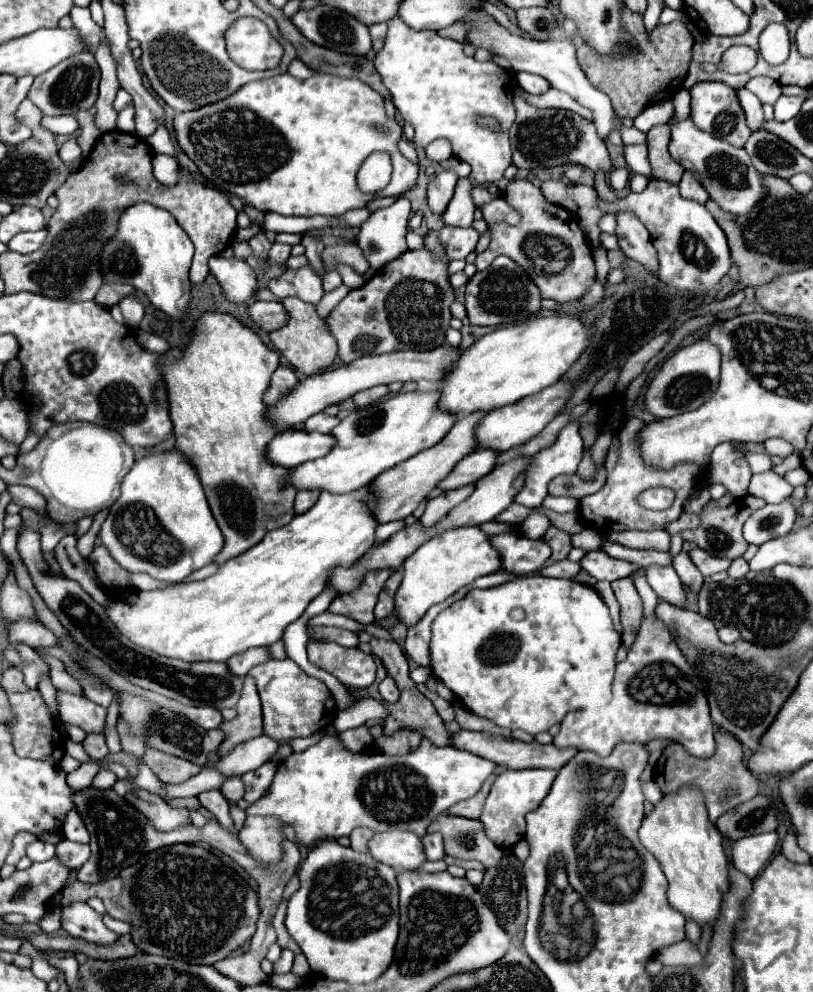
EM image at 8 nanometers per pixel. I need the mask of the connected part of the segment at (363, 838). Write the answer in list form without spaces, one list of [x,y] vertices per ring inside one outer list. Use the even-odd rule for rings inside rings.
[[[356,828],[352,834],[350,834],[350,840],[352,840],[352,848],[356,852],[368,852],[368,842],[370,838],[374,836],[374,832],[370,828]]]

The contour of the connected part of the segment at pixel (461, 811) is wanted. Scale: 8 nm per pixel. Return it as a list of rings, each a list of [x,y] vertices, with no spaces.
[[[490,776],[486,780],[486,784],[480,788],[480,792],[476,796],[472,796],[470,800],[464,800],[464,802],[458,802],[454,804],[454,808],[448,810],[448,814],[456,814],[456,816],[464,816],[464,818],[480,818],[482,814],[482,806],[484,806],[484,800],[490,792],[490,786],[494,784],[494,778],[496,776]]]

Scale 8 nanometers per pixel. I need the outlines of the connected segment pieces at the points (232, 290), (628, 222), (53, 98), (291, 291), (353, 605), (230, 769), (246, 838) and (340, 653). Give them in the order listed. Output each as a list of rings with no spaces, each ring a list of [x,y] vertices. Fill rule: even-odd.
[[[214,256],[210,260],[210,272],[218,278],[224,296],[234,304],[250,300],[256,292],[256,274],[244,260]]]
[[[618,212],[618,226],[616,226],[616,238],[620,242],[620,250],[642,264],[650,268],[650,272],[658,270],[658,260],[656,260],[656,250],[650,240],[650,232],[646,226],[634,216],[632,212]]]
[[[82,52],[82,56],[72,56],[64,60],[50,72],[34,78],[34,84],[28,92],[28,98],[48,116],[62,116],[62,114],[76,114],[80,110],[90,110],[98,98],[98,82],[100,82],[100,68],[94,60],[92,52]]]
[[[304,266],[298,270],[286,270],[280,278],[274,278],[268,282],[268,290],[276,298],[298,296],[308,304],[318,304],[324,296],[322,278],[310,266]]]
[[[382,568],[382,570],[372,570],[370,574],[364,576],[362,584],[350,592],[350,594],[342,594],[338,596],[328,612],[332,614],[342,614],[348,618],[354,618],[356,622],[362,624],[372,624],[374,622],[374,606],[378,602],[378,594],[384,588],[384,582],[388,580],[388,576],[394,572],[394,568]]]
[[[262,734],[254,740],[238,744],[230,754],[226,754],[224,758],[220,758],[218,762],[208,764],[208,766],[216,768],[226,778],[242,776],[250,770],[260,768],[264,762],[268,762],[270,756],[276,752],[276,748],[278,748],[278,742],[272,740],[270,736]]]
[[[248,816],[244,822],[244,828],[238,832],[240,840],[248,846],[250,854],[260,864],[274,864],[282,858],[282,824],[274,818],[264,816]]]
[[[310,640],[308,642],[308,658],[310,658],[312,664],[316,664],[316,666],[324,668],[326,672],[334,674],[348,688],[358,688],[358,690],[368,688],[376,678],[376,664],[374,664],[372,654],[364,654],[358,648],[344,648],[344,646],[334,644],[334,642],[314,642],[314,640]]]

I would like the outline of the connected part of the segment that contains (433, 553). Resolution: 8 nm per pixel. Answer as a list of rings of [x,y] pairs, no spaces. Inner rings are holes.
[[[460,526],[432,536],[404,562],[404,580],[396,592],[396,614],[400,622],[412,626],[426,610],[448,596],[458,592],[462,586],[474,582],[480,576],[488,576],[502,570],[500,552],[492,546],[490,536],[480,526]]]

